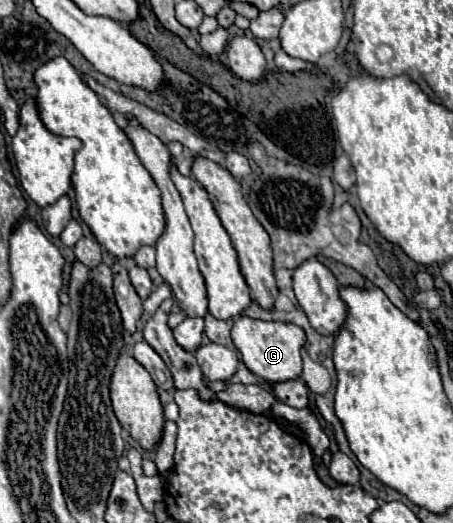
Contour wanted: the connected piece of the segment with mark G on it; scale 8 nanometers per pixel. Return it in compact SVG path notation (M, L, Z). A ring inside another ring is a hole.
M239 317L231 329L231 339L235 347L241 353L243 363L247 369L263 379L265 383L281 383L281 381L293 381L299 379L303 359L301 349L305 347L305 331L293 323L269 323L269 321L257 321L249 317Z

